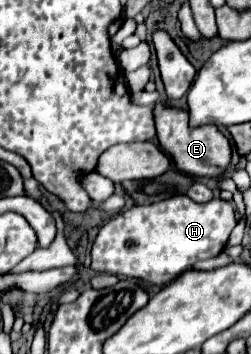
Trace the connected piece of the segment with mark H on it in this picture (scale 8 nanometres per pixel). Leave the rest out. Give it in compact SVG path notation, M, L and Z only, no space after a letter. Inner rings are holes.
M178 194L156 204L132 206L100 228L92 246L90 268L94 272L122 274L146 280L154 286L166 286L198 260L218 256L224 250L234 226L234 206L222 198L198 204L184 194Z

